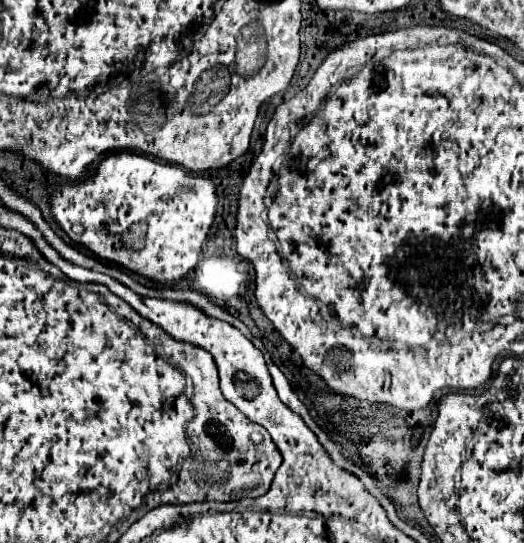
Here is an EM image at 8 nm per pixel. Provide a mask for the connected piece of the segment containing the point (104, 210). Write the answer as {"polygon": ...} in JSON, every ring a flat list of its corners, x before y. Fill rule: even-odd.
{"polygon":[[122,151,106,157,94,177,78,185,58,187,58,191,52,193,50,205,54,219,74,243,84,243,100,259,120,263,160,285,170,285,186,277,188,271,198,265,202,243,216,213,216,187,210,179,194,177,184,169,160,163,146,155],[76,223,84,227,82,233,72,229]]}

